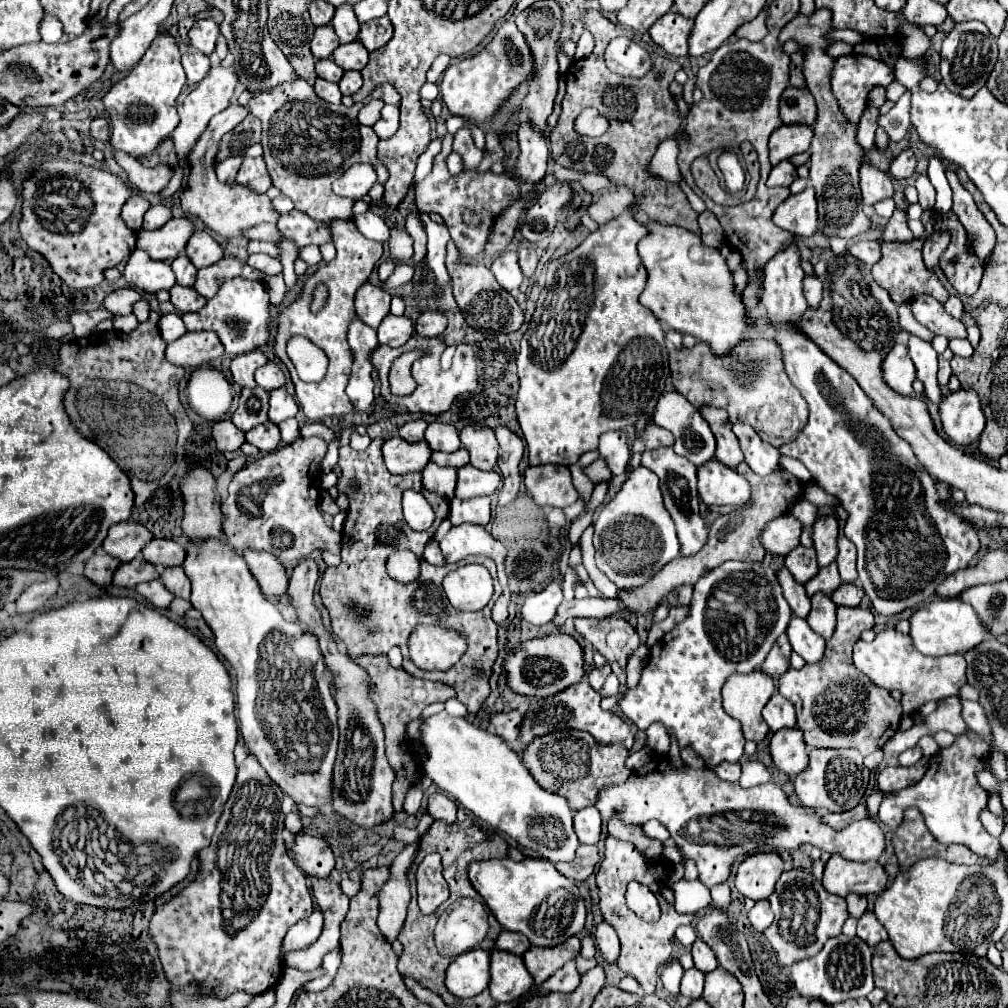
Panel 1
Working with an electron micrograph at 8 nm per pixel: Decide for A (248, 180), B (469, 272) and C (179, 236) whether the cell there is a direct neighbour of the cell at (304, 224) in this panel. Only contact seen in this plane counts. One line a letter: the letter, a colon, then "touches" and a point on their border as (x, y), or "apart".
A: apart
B: apart
C: apart

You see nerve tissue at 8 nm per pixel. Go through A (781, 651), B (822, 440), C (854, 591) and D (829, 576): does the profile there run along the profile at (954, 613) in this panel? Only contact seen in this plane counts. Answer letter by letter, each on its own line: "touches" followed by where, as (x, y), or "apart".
A: apart
B: touches (924, 603)
C: apart
D: apart

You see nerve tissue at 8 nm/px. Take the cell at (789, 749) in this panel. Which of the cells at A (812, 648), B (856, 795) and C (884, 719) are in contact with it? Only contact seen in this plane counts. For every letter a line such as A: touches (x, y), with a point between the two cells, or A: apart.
A: apart
B: touches (807, 765)
C: touches (803, 737)

